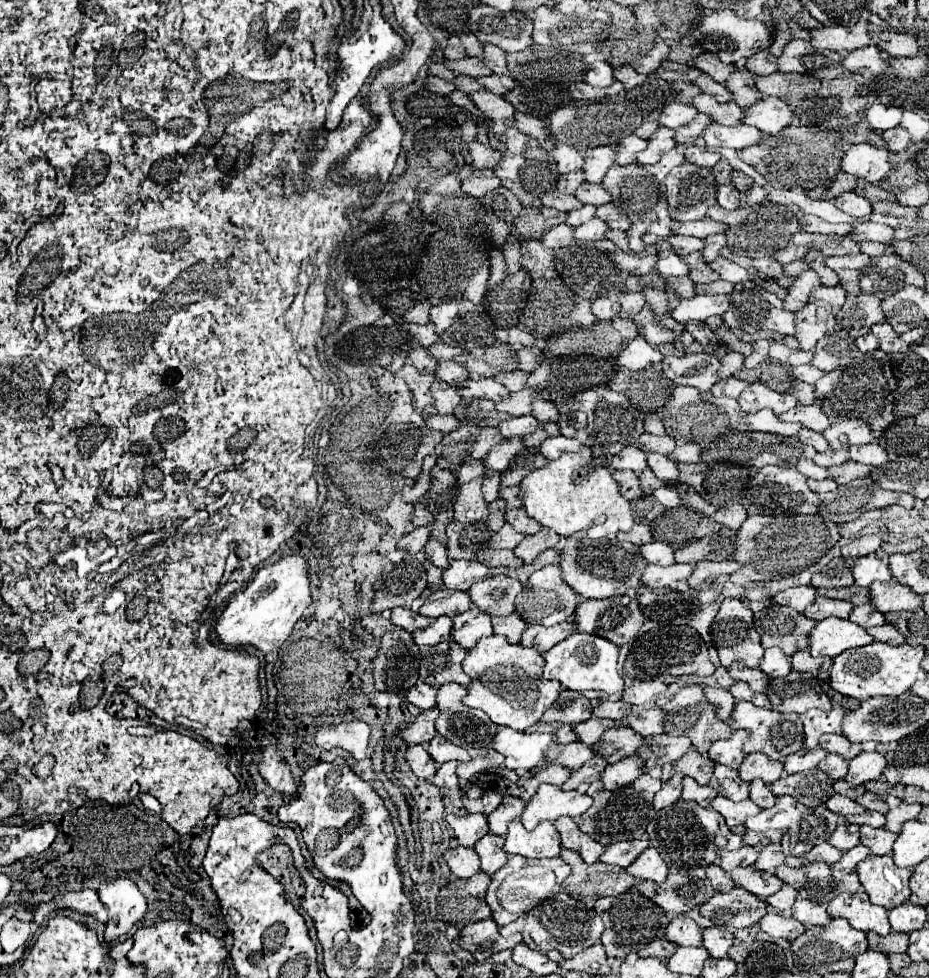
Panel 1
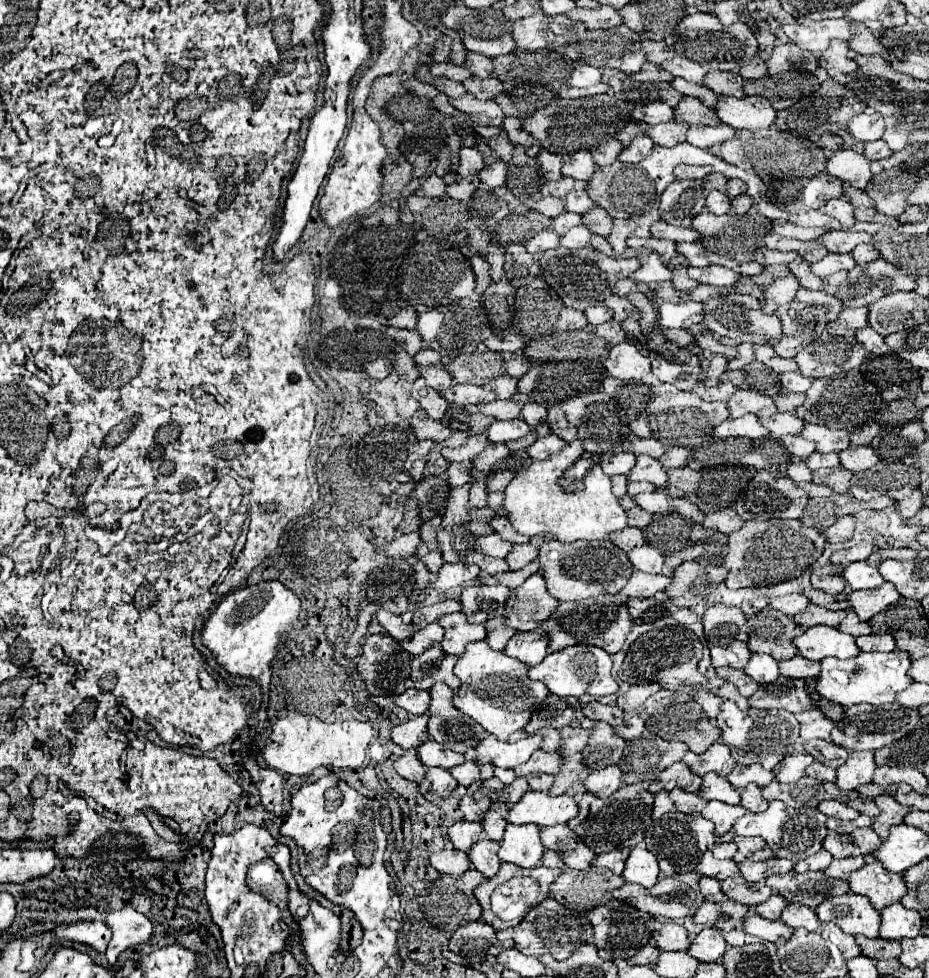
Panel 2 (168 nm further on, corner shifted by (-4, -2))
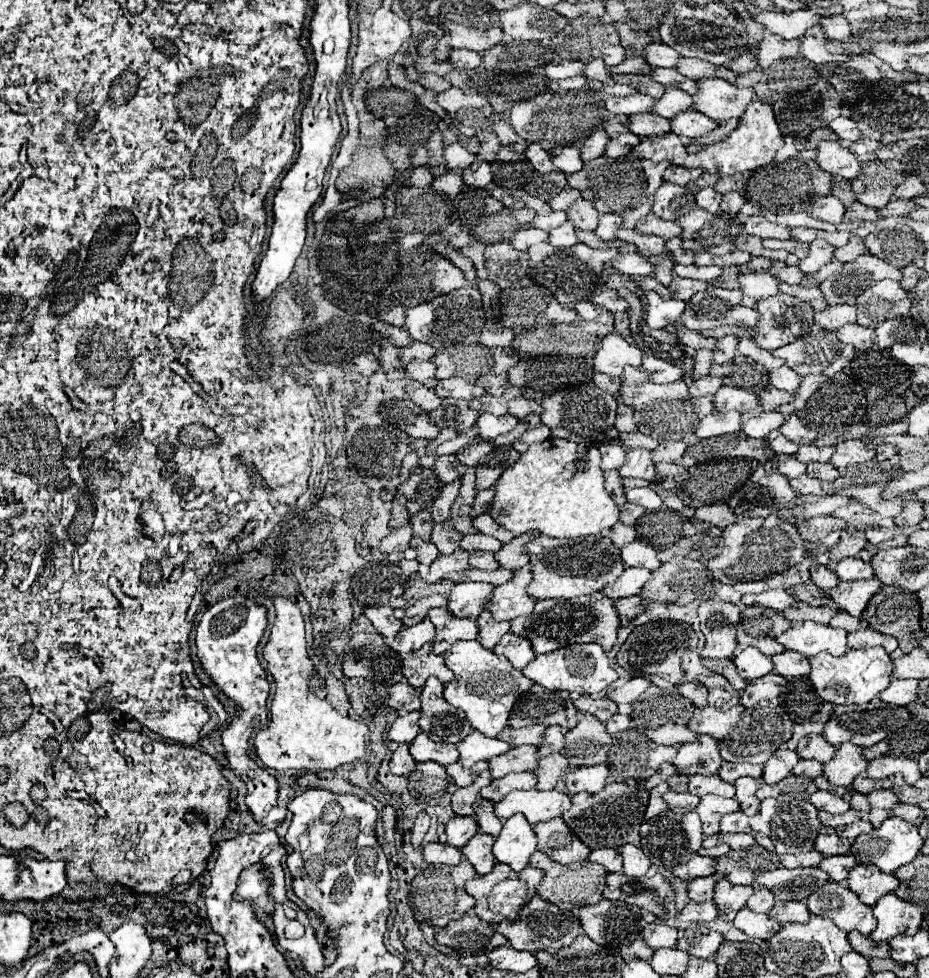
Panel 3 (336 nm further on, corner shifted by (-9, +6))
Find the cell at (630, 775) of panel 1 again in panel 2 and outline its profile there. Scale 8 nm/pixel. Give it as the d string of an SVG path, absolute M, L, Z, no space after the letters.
M606 766L600 770L592 770L582 780L582 784L590 794L594 794L598 798L608 798L614 790L618 790L622 786L620 776L622 776L622 770L618 766Z

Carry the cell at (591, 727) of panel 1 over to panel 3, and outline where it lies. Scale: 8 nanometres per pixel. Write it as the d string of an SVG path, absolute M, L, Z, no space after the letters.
M551 726L545 732L545 740L539 746L541 756L549 756L553 752L561 752L565 748L565 730L561 726Z

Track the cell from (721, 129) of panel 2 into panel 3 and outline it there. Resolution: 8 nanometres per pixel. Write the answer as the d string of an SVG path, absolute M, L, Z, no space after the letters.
M695 110L677 114L677 118L671 120L671 132L675 132L677 136L687 136L687 138L699 138L703 134L713 132L715 128L719 128L717 120L705 114L699 114Z

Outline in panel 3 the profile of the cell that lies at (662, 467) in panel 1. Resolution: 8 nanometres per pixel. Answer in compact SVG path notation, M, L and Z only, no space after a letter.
M635 448L635 450L627 450L627 460L625 464L619 468L619 474L623 478L643 478L653 482L657 478L657 470L655 464L651 460L651 452L643 450L643 448Z

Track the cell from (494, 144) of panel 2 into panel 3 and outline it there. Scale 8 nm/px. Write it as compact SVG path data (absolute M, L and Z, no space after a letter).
M485 130L477 136L479 136L479 142L481 142L481 152L477 156L485 162L493 162L497 158L497 152L501 150L501 142L499 142L497 134L493 134L493 130Z

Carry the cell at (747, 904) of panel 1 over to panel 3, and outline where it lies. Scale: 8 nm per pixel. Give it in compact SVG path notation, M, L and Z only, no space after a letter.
M689 902L679 912L679 920L687 920L687 922L709 922L709 920L715 920L719 914L721 914L721 910L713 902Z

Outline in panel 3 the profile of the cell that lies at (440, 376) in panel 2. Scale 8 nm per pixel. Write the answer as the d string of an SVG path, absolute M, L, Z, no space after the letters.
M411 362L405 366L407 376L413 380L419 380L421 384L425 384L427 388L435 388L437 386L437 378L435 378L435 364L433 362Z

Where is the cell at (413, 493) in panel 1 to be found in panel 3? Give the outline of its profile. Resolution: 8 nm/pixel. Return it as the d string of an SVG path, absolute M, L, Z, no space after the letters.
M411 452L405 456L401 466L401 480L406 481L412 470L418 466L419 456L416 452Z

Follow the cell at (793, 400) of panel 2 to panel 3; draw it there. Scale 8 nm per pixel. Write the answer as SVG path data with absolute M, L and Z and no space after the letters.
M767 386L767 388L759 390L757 394L759 394L759 398L761 398L761 404L763 404L761 408L763 408L763 410L775 410L775 408L779 408L779 406L791 402L793 396L795 396L793 392L777 390L775 386Z

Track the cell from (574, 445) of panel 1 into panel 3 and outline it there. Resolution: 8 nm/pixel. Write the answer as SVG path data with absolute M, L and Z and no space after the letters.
M541 424L541 426L537 426L537 428L529 428L529 430L519 438L519 440L515 440L515 442L513 442L513 448L519 450L519 452L527 452L527 448L529 448L531 444L545 442L549 436L551 436L549 426Z

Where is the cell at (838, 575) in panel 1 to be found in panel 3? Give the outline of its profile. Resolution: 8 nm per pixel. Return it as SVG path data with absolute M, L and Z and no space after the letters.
M813 564L813 566L811 566L811 570L813 570L813 582L815 582L821 590L831 590L833 586L837 586L837 584L839 584L837 574L835 574L829 566Z

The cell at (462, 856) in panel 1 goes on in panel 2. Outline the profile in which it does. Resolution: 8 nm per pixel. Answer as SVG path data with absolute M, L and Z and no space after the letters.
M442 850L436 854L430 854L430 864L432 868L436 868L442 874L450 874L450 876L460 876L470 868L468 856L460 850Z

